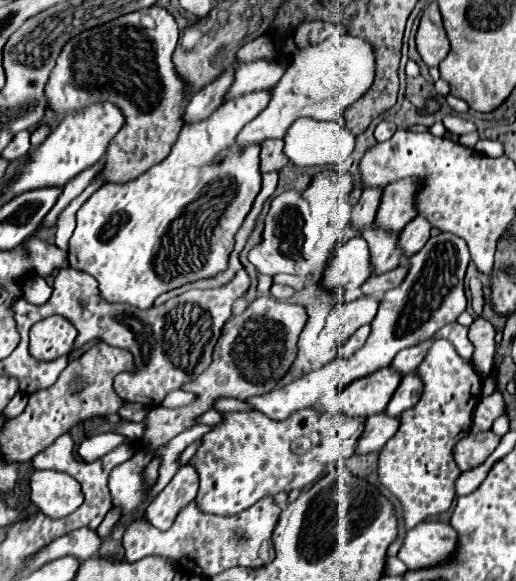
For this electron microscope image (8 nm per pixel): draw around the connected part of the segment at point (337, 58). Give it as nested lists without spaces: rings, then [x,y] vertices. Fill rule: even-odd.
[[[333,34],[319,44],[301,48],[279,84],[271,90],[269,106],[253,118],[237,136],[237,144],[263,142],[267,138],[283,138],[297,118],[339,120],[343,110],[357,102],[373,84],[375,54],[373,44],[351,34]]]

